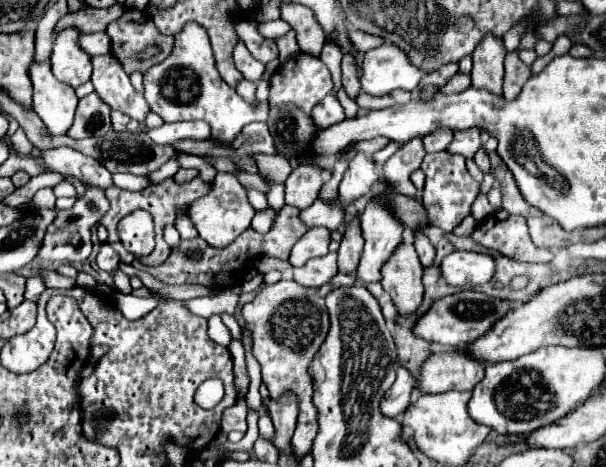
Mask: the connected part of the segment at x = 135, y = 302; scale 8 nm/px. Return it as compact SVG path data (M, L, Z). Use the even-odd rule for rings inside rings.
M113 293L113 299L121 313L129 320L141 319L158 306L158 301L153 297L137 297L125 293Z

